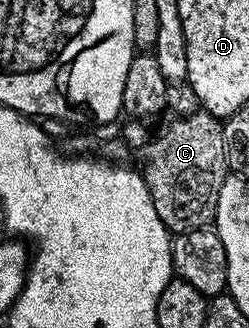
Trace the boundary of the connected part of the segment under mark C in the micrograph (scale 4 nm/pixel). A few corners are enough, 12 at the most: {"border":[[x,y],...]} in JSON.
{"border":[[221,118],[171,120],[144,188],[173,234],[207,229],[230,176]]}

